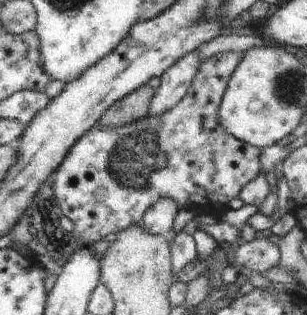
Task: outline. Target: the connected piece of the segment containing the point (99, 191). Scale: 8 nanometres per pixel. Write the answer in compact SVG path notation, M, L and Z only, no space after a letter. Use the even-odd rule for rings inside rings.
M229 51L220 52L206 58L199 65L196 75L188 88L188 93L180 100L180 103L177 103L176 107L173 107L170 111L164 112L159 116L148 115L133 124L128 124L121 128L104 128L98 123L96 127L89 129L80 139L76 140L76 143L74 143L70 148L70 151L64 156L64 161L62 161L56 169L55 200L57 206L62 209L63 215L68 217L68 219L74 223L74 230L71 234L80 244L88 245L89 247L93 244L101 245L106 235L110 235L110 233L117 234L128 226L140 222L144 212L156 201L156 199L163 197L173 199L173 202L176 202L178 209L186 207L191 209L195 214L200 211L201 214L214 215L220 219L220 215L228 209L228 203L230 203L234 197L237 197L242 187L247 183L250 183L261 171L261 161L259 160L259 157L261 156L262 150L241 142L239 139L231 136L217 122L217 111L221 104L225 89L227 88L228 80L232 77L232 74L236 71L237 65L246 54L246 52Z

